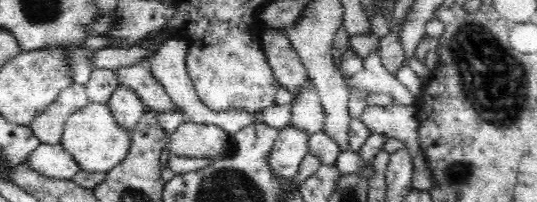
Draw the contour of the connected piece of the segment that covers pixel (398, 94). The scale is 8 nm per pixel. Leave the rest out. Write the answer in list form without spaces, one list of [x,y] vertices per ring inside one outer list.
[[[372,52],[364,59],[364,69],[347,79],[350,93],[348,111],[352,119],[361,118],[363,111],[369,106],[368,98],[364,98],[366,93],[390,94],[398,104],[414,103],[416,96],[384,68],[379,52]]]

